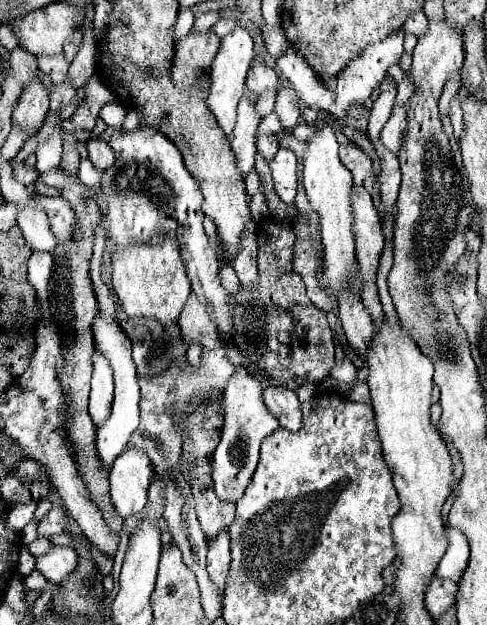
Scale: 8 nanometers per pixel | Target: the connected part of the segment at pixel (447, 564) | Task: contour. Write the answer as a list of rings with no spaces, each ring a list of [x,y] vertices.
[[[447,528],[447,538],[449,538],[449,546],[435,574],[439,578],[449,578],[453,582],[459,582],[467,568],[467,560],[469,560],[467,538],[463,538],[461,530],[455,530],[455,528]]]

